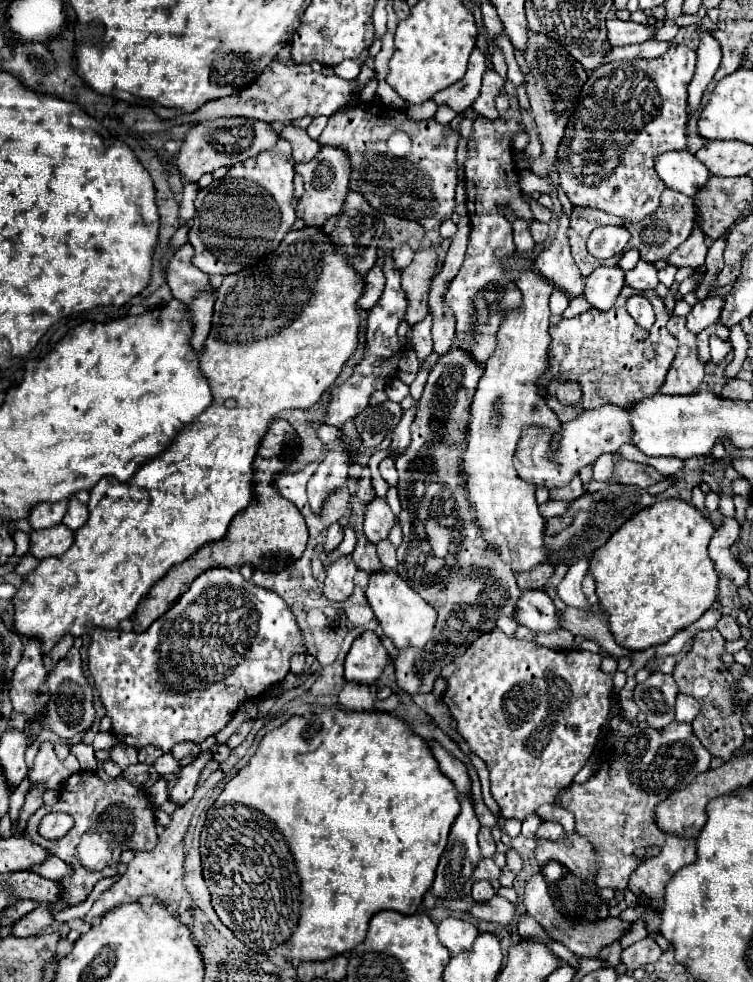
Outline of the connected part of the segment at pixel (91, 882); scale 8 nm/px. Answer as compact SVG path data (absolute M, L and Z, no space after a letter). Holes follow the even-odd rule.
M80 771L72 775L66 785L60 791L58 803L50 807L40 807L28 821L26 837L40 841L40 845L46 845L54 857L62 859L72 867L72 875L60 879L62 885L62 909L82 903L94 885L104 877L116 875L118 857L124 849L136 849L146 851L154 849L158 835L156 835L156 821L154 821L154 807L148 801L148 797L142 797L142 789L130 785L124 779L112 779L104 781L98 777L96 771ZM50 811L64 811L74 817L74 827L58 841L46 841L36 829L42 821L42 817Z

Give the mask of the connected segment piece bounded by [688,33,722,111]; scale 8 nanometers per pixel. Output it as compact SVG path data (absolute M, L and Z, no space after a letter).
M702 33L702 41L700 41L700 47L696 53L698 53L698 65L696 65L694 77L688 85L688 103L690 103L692 111L698 109L702 93L708 87L708 83L712 81L712 77L720 65L720 57L722 57L718 41L708 33Z

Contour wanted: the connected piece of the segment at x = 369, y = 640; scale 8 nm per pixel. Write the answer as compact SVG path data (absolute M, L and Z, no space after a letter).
M364 631L358 641L350 647L344 661L344 679L370 685L374 683L384 667L388 665L388 651L372 631Z

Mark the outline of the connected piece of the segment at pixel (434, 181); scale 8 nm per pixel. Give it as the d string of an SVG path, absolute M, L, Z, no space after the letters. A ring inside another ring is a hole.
M360 103L334 113L318 137L318 143L340 147L348 153L352 163L348 189L362 193L370 207L378 209L380 213L416 221L424 229L438 229L442 219L452 215L456 205L454 189L458 185L458 133L454 133L448 125L440 125L436 119L416 123L410 121L402 111L386 105ZM396 131L404 131L412 139L412 151L402 159L388 155L386 147L388 137Z

